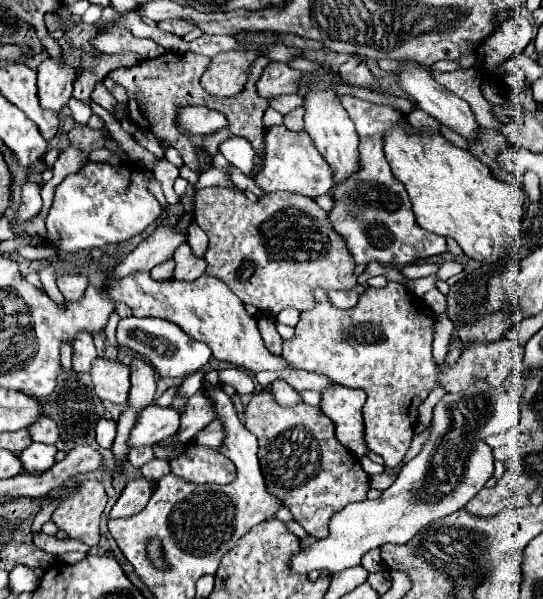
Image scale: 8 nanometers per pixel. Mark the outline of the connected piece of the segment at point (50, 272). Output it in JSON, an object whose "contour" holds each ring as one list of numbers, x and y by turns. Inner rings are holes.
{"contour":[[52,265,40,267,40,269,38,269,38,275,40,275,40,281,42,281,44,291,46,291,48,295,52,295,52,297,54,297,54,301,56,301,58,305,65,305,65,298,62,297,62,293,60,293,60,291,58,291,58,287,56,287,56,279,58,279,56,269,54,269]]}

